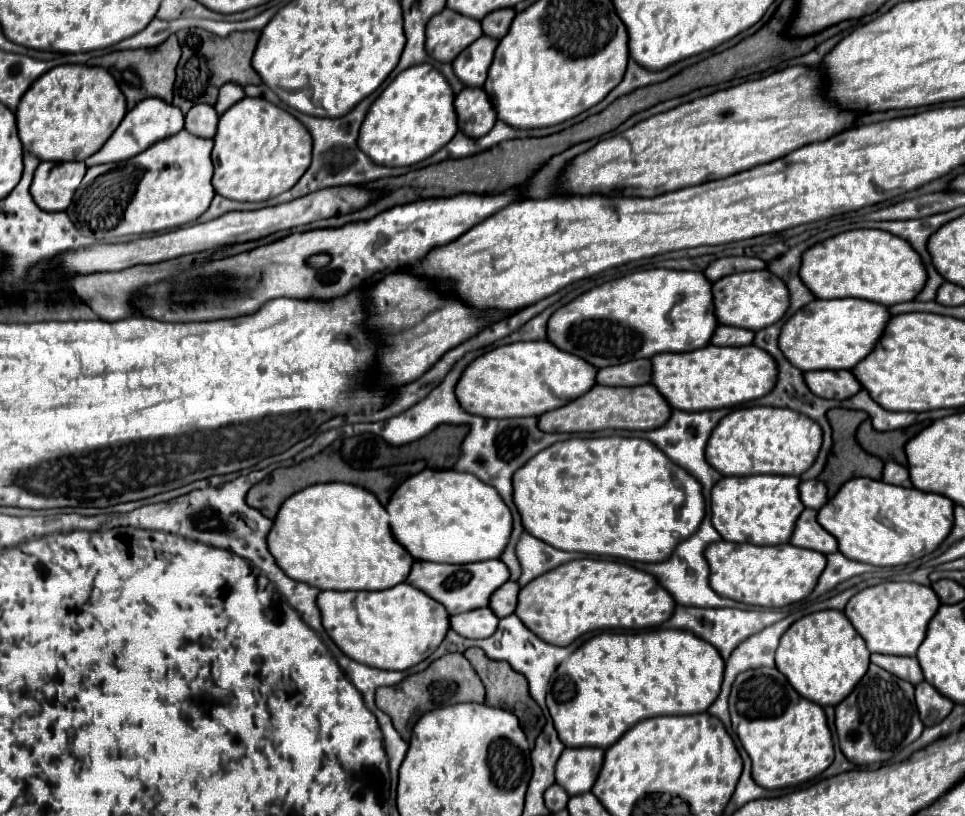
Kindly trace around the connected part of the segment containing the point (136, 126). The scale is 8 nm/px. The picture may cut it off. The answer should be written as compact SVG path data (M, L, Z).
M145 98L133 110L129 110L125 114L123 122L117 126L117 130L111 134L111 138L103 144L103 148L99 152L89 156L85 160L85 164L95 166L95 164L105 164L105 162L129 160L131 156L137 156L139 152L147 150L151 144L155 144L167 136L173 136L179 130L183 130L183 114L179 108L175 108L173 104L167 104L161 98Z

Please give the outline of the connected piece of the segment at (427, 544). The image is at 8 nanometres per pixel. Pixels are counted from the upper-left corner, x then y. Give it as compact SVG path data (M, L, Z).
M423 470L409 476L391 494L387 506L393 538L415 558L427 562L467 564L499 558L509 542L513 518L501 496L473 474Z

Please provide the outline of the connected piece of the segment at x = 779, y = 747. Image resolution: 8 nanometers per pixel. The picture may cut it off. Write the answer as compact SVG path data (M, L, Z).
M753 668L735 678L729 696L733 730L753 762L753 780L763 788L799 786L833 762L833 740L819 704L799 696L777 668Z

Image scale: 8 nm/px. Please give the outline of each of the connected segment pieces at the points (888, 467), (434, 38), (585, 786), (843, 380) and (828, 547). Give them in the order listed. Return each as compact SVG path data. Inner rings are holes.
M891 460L891 462L885 462L883 480L885 480L887 484L895 484L895 486L911 486L907 468L903 468L901 464L897 464L897 462L893 462L893 460Z
M445 8L427 24L427 54L437 62L453 62L479 36L483 36L479 20Z
M565 748L557 760L555 780L569 794L589 792L603 764L603 748Z
M819 370L819 372L807 372L803 374L803 378L805 384L811 388L811 392L819 398L845 400L861 390L861 384L855 380L851 372Z
M803 510L799 520L797 520L797 526L795 526L795 532L791 536L791 544L793 546L799 546L799 548L807 548L807 550L815 550L815 552L821 552L821 554L831 554L831 552L837 552L837 542L835 538L819 526L817 522L817 512L815 510Z

